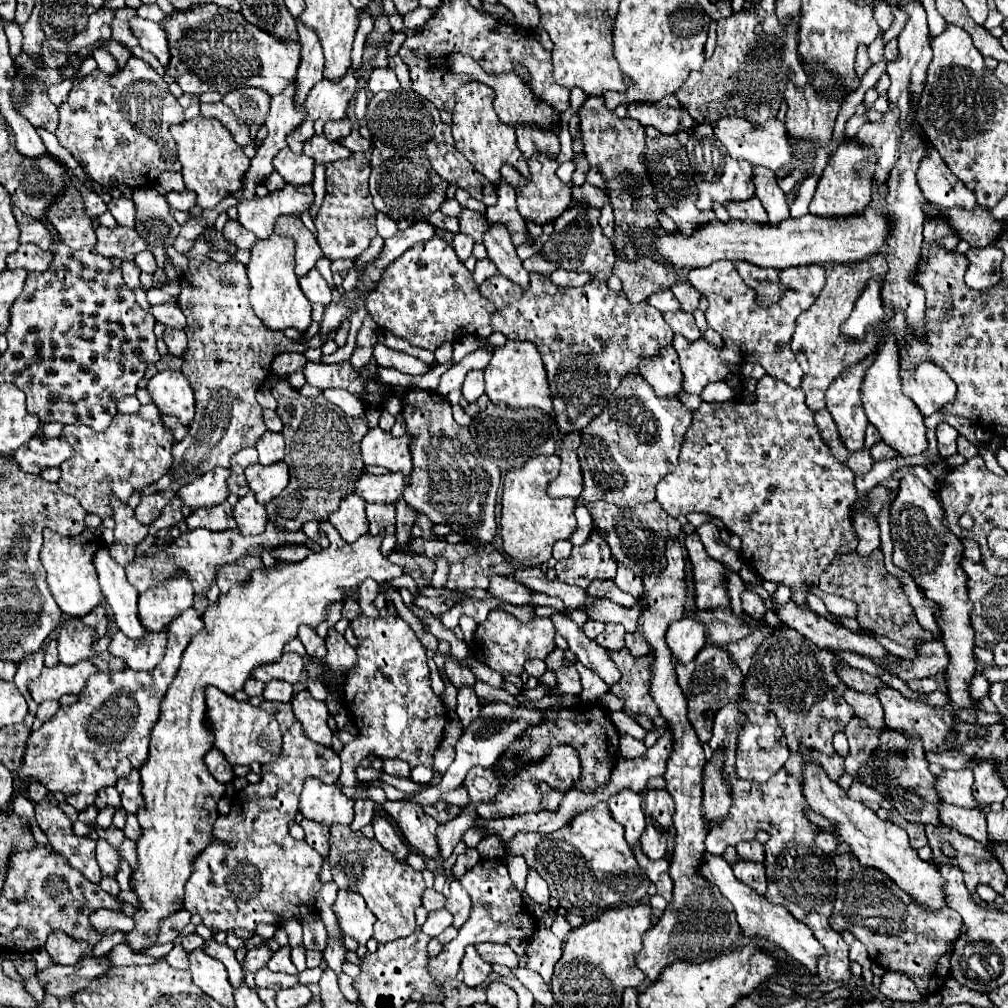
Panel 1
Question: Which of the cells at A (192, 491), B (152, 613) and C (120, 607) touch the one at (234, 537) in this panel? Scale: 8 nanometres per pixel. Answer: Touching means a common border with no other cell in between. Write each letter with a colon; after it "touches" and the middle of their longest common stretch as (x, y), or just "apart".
A: apart
B: touches (168, 577)
C: touches (129, 581)

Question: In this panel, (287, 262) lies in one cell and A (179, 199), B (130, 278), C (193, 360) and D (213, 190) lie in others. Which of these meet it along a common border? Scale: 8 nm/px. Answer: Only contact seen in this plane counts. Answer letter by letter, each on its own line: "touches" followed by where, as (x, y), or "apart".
A: apart
B: apart
C: touches (252, 306)
D: apart

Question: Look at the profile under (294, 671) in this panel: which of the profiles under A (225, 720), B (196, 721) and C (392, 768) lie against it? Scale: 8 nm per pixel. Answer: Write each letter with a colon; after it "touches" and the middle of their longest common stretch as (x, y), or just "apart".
A: apart
B: touches (265, 664)
C: apart

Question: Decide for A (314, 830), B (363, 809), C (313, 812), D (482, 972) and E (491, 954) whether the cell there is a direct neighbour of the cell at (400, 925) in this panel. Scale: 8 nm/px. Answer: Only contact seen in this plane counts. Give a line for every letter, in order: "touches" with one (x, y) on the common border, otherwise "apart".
A: touches (329, 841)
B: touches (353, 829)
C: touches (340, 823)
D: apart
E: apart

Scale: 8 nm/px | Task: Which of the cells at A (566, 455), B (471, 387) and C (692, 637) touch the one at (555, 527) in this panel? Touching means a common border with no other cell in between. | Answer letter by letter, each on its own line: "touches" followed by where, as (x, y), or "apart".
A: touches (556, 477)
B: apart
C: apart

